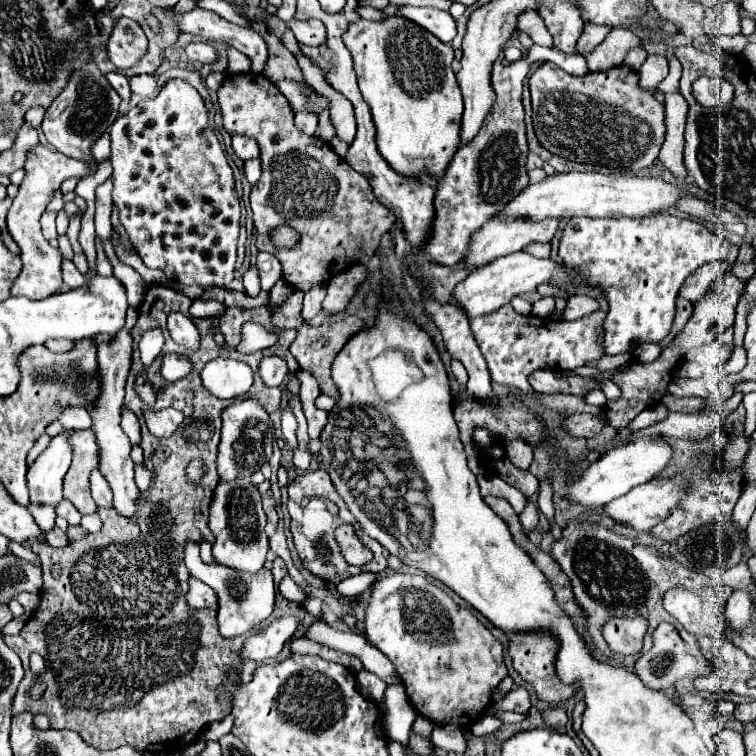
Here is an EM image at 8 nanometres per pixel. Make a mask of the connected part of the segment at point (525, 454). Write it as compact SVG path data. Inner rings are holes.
M509 440L509 442L505 442L505 454L509 456L509 460L513 460L513 464L517 468L523 468L523 470L527 470L531 460L533 460L533 450L523 440Z

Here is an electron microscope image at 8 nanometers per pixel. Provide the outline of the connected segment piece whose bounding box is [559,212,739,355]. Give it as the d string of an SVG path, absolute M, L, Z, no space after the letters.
M667 212L639 220L597 220L573 217L563 228L559 256L569 266L581 266L591 284L605 288L609 310L604 322L604 348L608 355L633 352L645 342L669 336L677 304L675 296L689 274L715 260L733 264L739 246L713 234L703 224Z

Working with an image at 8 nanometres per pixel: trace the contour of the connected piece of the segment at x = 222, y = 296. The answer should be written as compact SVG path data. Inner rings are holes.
M211 286L207 287L201 299L204 301L211 299L217 300L217 302L225 304L227 308L257 308L268 305L269 292L261 290L257 296L251 297L249 294L245 294L245 292L225 290L225 288L221 288L221 286ZM211 288L215 288L215 290L211 290Z

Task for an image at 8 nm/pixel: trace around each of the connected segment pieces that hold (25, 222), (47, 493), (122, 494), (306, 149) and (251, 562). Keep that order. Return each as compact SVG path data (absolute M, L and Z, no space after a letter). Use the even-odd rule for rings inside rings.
M39 144L35 150L29 152L27 162L25 162L25 172L27 172L25 180L21 182L19 194L13 198L13 206L7 214L7 228L21 250L21 262L23 262L23 270L17 276L17 280L13 282L11 294L27 296L33 300L43 300L43 298L49 298L51 294L55 294L63 284L63 268L61 268L63 254L43 238L41 222L39 222L41 214L45 212L47 204L51 202L55 190L59 190L59 184L63 180L67 180L71 176L85 178L85 176L91 176L95 170L89 164L81 164L81 160L67 158L61 152L53 152L47 146Z
M63 430L57 434L47 450L29 466L27 486L31 502L57 506L61 500L61 484L73 460L73 446L69 444L73 432L75 430Z
M129 307L126 313L125 328L121 328L121 332L115 334L113 342L101 342L97 348L97 364L99 364L99 376L101 376L101 396L97 396L97 400L93 402L91 408L87 408L93 424L91 430L95 434L97 446L99 446L99 470L101 474L107 478L107 482L113 488L113 496L115 496L115 510L127 518L131 518L135 514L135 500L139 498L139 488L133 482L133 460L131 460L131 442L127 438L127 434L123 432L119 420L121 420L121 404L123 404L123 396L125 396L125 380L127 380L127 372L131 366L131 328L135 326L139 318L139 310Z
M249 72L249 74L227 76L219 90L225 92L225 96L219 92L223 102L223 112L221 112L223 128L231 136L243 134L259 142L263 176L253 186L249 196L253 222L257 228L257 248L271 252L279 258L279 262L283 264L283 278L287 280L287 284L305 292L315 284L329 282L335 274L343 272L345 268L371 258L379 246L381 236L391 230L397 218L393 216L393 212L389 212L383 204L377 202L365 176L349 168L349 164L343 158L339 158L325 140L301 134L295 128L293 110L289 102L271 82L267 82L267 78L263 78L263 74ZM277 224L291 224L301 234L299 250L275 250L275 246L269 240L269 230L275 228Z
M245 478L219 484L211 502L209 528L215 534L213 558L217 564L225 564L241 572L259 572L269 550L265 536L265 512L261 508L261 494L255 484Z

